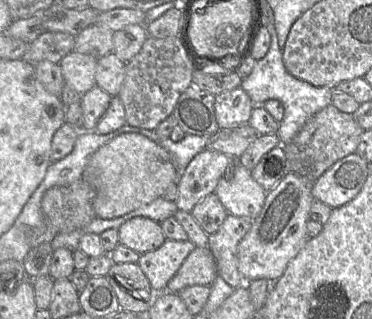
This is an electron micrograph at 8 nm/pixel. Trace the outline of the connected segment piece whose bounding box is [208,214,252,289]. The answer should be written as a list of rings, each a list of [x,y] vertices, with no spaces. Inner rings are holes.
[[[228,214],[220,228],[208,237],[208,248],[215,258],[218,275],[234,289],[246,283],[238,270],[237,250],[251,222],[248,218]]]

